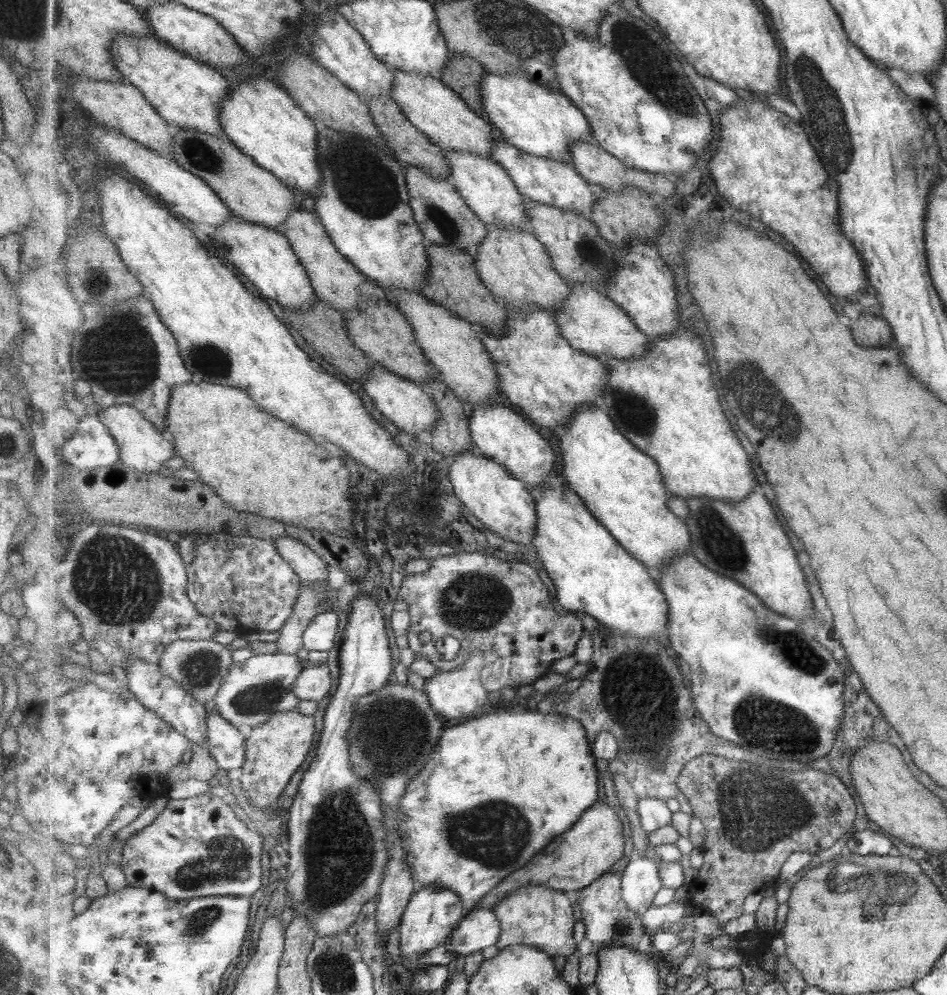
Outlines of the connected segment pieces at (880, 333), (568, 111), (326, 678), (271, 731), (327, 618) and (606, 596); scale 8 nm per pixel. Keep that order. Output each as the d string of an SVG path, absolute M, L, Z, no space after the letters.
M861 313L855 326L851 326L851 334L857 334L859 346L881 346L882 349L893 346L890 326L873 315Z
M486 72L480 89L490 122L498 130L498 134L526 154L571 163L572 147L578 140L594 141L589 119L559 88L543 86L518 72Z
M305 660L304 669L296 680L297 698L321 702L331 688L333 688L333 679L327 663L313 665Z
M299 711L275 713L269 721L251 729L245 741L246 761L239 782L243 794L253 806L265 811L279 800L293 775L305 762L313 746L315 731L315 717L301 714Z
M337 610L320 612L304 632L305 651L329 652L337 644Z
M550 478L537 495L537 532L534 538L538 558L545 562L551 578L557 582L558 603L567 613L579 612L589 614L601 624L625 637L653 638L657 630L668 628L670 621L670 602L664 590L657 582L656 574L640 559L636 559L621 543L605 528L604 523L594 515L584 498L571 490L565 490L558 478Z

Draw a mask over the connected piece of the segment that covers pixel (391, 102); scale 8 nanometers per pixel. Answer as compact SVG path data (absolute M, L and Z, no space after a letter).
M370 96L370 98L364 98L364 100L370 106L375 122L385 137L385 144L391 150L393 156L397 156L398 160L403 164L412 164L413 166L421 167L428 174L450 177L452 168L446 151L436 146L424 131L419 130L408 119L404 110L397 104L397 101L393 97Z

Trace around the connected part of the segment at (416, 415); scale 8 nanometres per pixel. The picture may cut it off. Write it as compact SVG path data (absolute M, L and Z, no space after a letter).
M381 364L373 366L371 375L363 379L363 384L378 410L405 433L413 434L415 437L426 432L431 434L433 425L437 425L441 419L439 407L427 387L403 379L403 377L383 368Z

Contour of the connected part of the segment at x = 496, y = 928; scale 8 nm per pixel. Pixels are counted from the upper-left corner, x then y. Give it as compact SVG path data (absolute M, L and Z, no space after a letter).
M479 908L465 916L452 932L449 947L455 954L464 957L496 945L501 933L501 923L494 910Z

